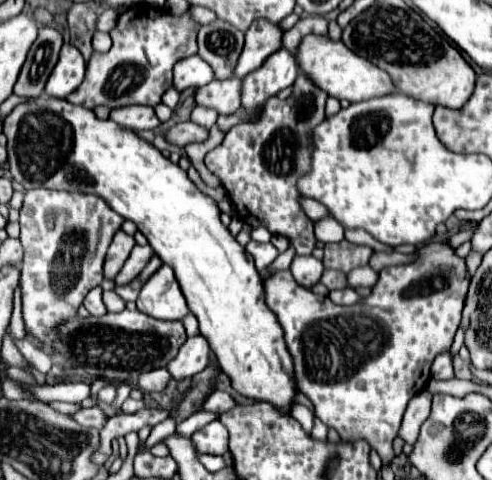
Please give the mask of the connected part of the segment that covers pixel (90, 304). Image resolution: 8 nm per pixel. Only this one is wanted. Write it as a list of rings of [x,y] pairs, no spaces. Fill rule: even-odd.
[[[95,287],[93,291],[89,291],[89,295],[85,297],[83,305],[85,305],[85,309],[87,309],[91,315],[105,315],[107,311],[105,311],[105,305],[103,305],[103,301],[101,301],[101,287]]]

